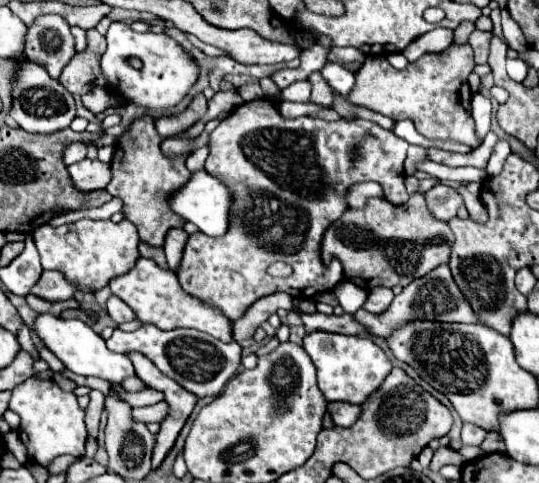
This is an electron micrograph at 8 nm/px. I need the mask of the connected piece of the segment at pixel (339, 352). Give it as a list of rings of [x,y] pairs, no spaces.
[[[314,331],[304,337],[302,347],[318,371],[318,389],[328,401],[362,405],[362,401],[366,401],[366,397],[380,387],[392,369],[386,353],[368,337],[346,337]]]

